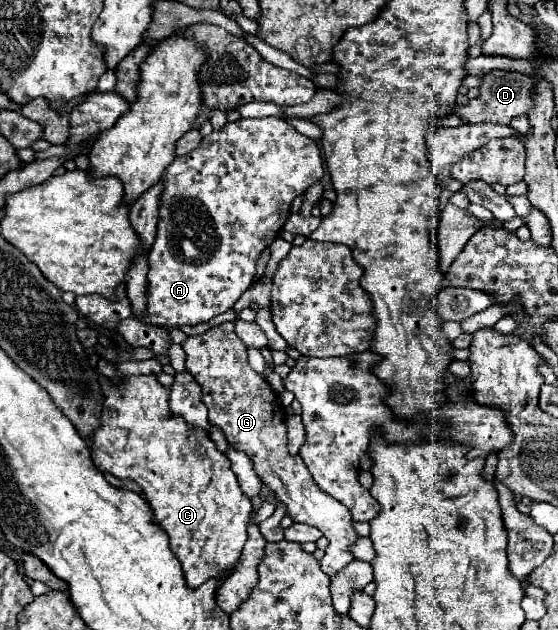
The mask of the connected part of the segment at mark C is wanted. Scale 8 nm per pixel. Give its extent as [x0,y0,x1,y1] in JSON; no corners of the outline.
[90,374,252,588]

